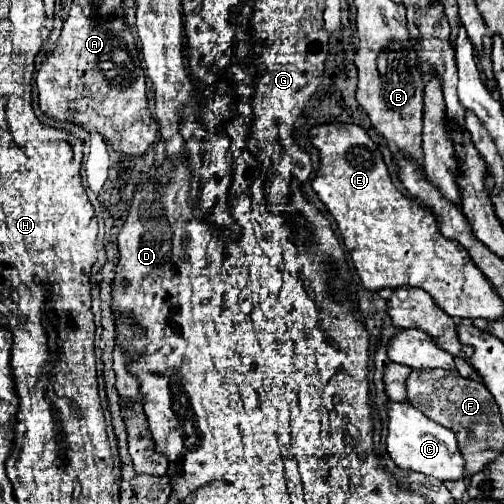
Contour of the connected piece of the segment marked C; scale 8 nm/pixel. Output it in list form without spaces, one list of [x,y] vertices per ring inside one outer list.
[[[387,403],[387,453],[395,461],[399,469],[417,471],[423,475],[431,475],[439,481],[445,479],[463,479],[465,475],[465,459],[457,447],[457,439],[453,431],[437,425],[427,419],[419,409],[411,403]]]

